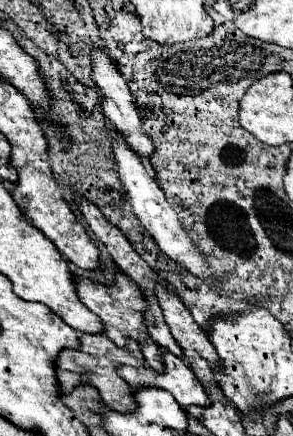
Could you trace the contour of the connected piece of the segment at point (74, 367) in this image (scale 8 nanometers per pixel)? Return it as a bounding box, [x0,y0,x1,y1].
[56,334,146,414]

